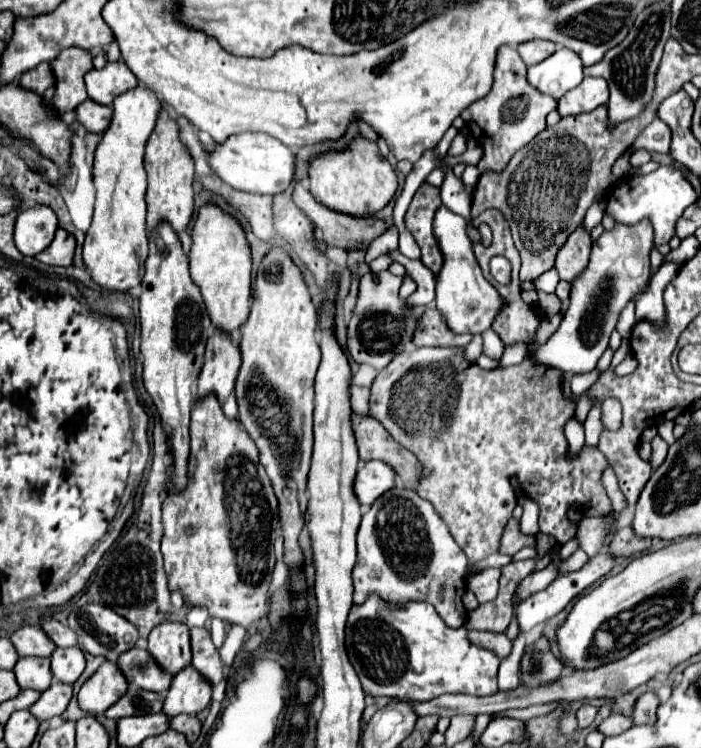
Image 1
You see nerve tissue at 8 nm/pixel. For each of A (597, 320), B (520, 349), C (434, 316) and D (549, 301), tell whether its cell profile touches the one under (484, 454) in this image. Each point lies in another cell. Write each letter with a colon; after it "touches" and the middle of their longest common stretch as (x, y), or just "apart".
A: touches (543, 344)
B: touches (519, 362)
C: touches (437, 346)
D: touches (553, 314)

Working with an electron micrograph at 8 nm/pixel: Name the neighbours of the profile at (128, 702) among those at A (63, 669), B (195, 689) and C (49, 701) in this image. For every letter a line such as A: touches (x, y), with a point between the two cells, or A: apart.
A: apart
B: touches (163, 702)
C: apart

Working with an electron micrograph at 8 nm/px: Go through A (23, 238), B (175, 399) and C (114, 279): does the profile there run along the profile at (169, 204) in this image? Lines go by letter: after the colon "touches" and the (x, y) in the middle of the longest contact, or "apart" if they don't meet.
A: apart
B: touches (169, 223)
C: touches (145, 170)

